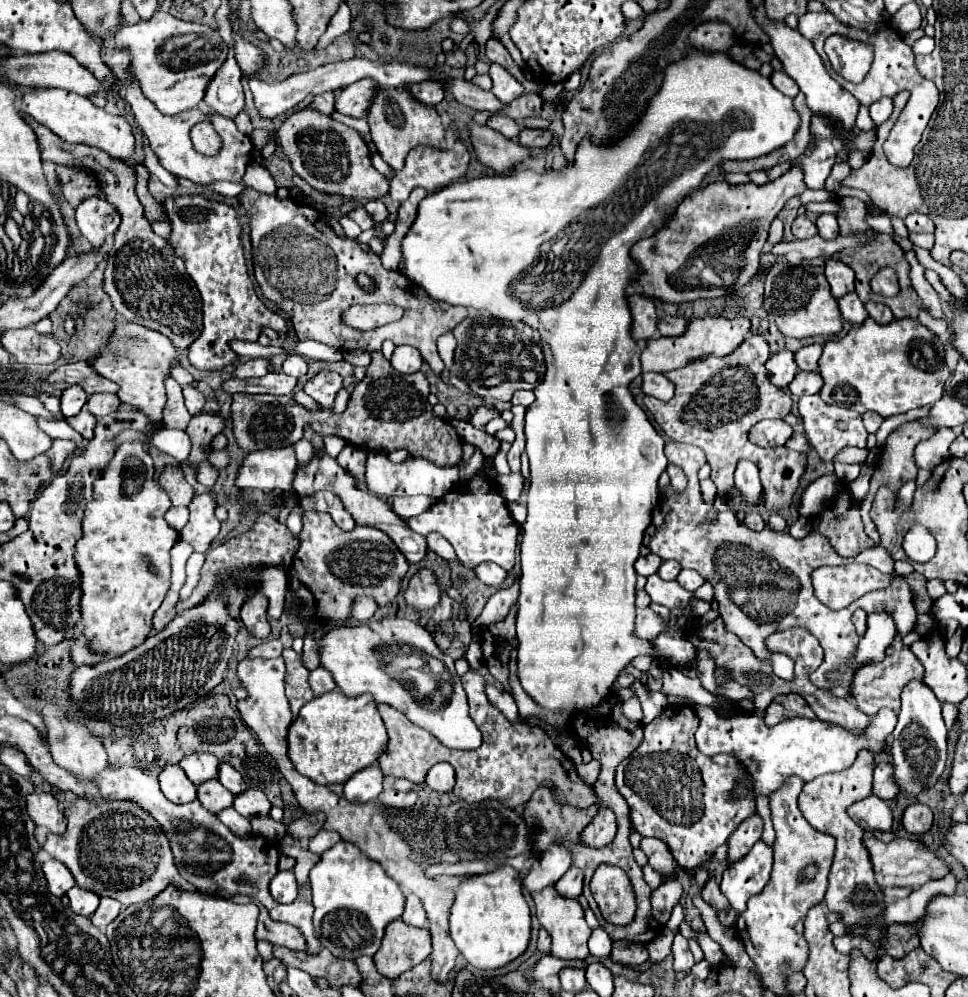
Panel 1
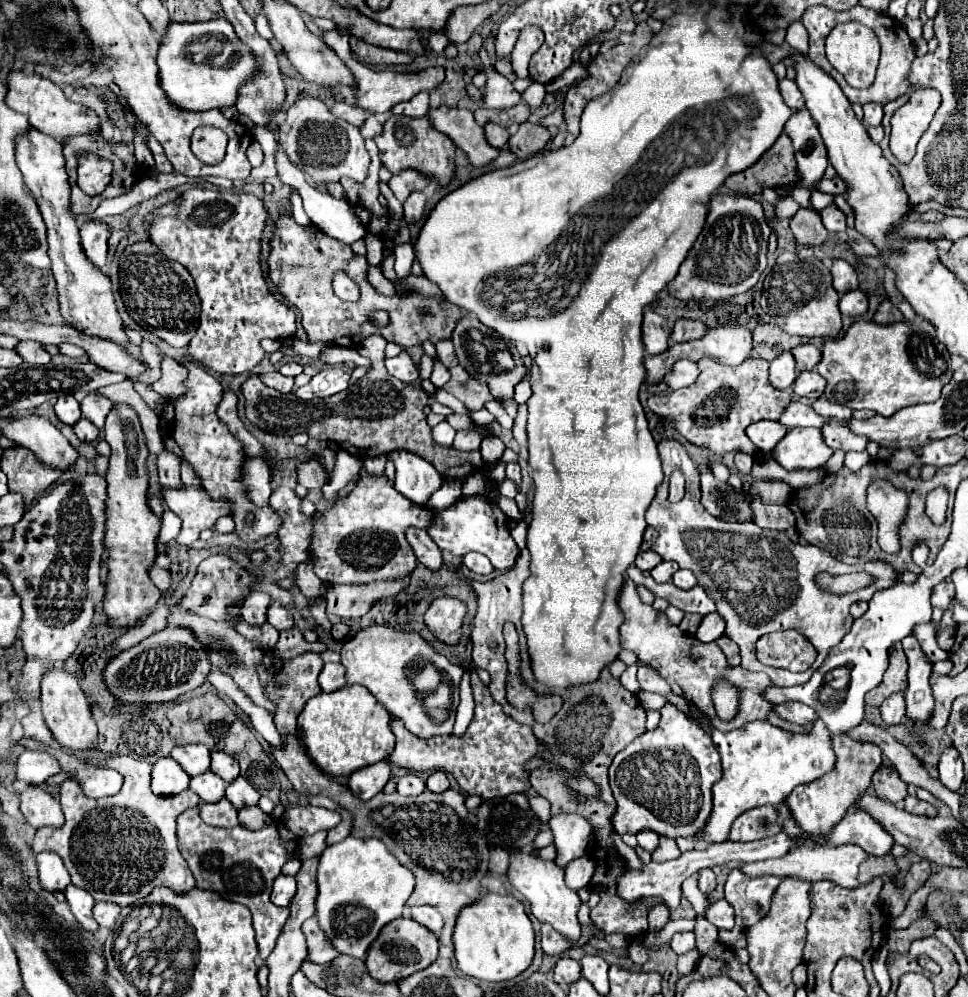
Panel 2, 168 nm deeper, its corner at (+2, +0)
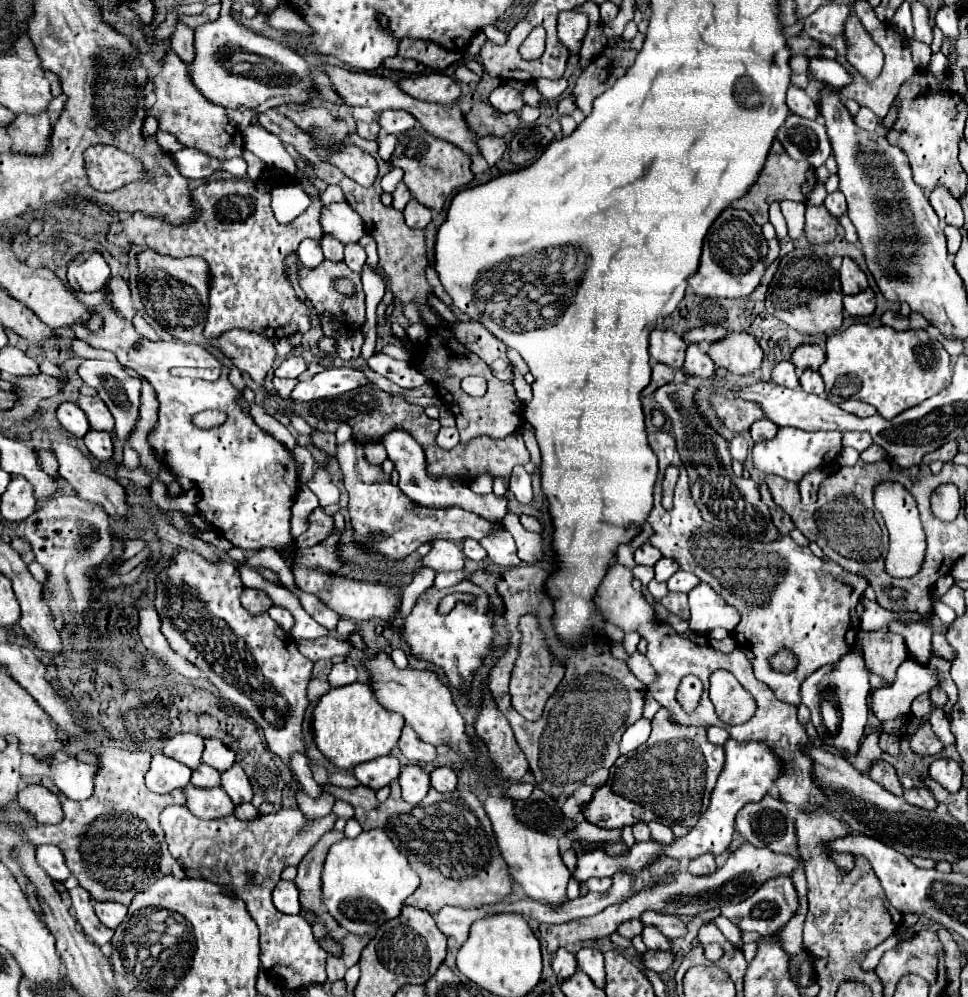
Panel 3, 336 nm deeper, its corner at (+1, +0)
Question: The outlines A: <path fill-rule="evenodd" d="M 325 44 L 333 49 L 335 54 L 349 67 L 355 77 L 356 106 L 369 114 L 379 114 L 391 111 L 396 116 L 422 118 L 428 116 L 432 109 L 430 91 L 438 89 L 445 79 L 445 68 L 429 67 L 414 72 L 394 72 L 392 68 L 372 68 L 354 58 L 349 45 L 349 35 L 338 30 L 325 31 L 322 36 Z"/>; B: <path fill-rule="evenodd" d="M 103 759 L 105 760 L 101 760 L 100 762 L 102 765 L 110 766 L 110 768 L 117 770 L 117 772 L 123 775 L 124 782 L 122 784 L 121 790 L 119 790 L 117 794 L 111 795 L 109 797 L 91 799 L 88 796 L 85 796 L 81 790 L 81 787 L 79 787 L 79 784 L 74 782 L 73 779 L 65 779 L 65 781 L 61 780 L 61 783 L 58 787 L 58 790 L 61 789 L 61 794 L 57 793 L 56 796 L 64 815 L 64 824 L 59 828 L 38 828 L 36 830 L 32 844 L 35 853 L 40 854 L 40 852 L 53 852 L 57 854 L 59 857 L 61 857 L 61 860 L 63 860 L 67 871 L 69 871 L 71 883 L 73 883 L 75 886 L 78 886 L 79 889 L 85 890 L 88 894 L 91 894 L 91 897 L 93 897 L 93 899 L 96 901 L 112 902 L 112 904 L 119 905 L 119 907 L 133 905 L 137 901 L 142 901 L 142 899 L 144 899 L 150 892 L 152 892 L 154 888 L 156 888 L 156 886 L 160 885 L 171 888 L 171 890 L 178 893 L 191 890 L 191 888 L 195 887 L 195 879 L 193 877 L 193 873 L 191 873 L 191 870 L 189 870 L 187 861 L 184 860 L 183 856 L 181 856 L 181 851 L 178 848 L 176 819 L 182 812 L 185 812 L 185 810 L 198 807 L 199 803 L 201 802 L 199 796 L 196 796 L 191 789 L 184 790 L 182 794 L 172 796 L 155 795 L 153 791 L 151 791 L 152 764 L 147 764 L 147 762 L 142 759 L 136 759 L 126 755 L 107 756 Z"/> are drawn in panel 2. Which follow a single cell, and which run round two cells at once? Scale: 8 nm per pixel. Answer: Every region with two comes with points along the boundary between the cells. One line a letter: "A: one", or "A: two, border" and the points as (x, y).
A: two, border (428, 92), (424, 90), (416, 93), (409, 99), (399, 101), (391, 110)
B: one

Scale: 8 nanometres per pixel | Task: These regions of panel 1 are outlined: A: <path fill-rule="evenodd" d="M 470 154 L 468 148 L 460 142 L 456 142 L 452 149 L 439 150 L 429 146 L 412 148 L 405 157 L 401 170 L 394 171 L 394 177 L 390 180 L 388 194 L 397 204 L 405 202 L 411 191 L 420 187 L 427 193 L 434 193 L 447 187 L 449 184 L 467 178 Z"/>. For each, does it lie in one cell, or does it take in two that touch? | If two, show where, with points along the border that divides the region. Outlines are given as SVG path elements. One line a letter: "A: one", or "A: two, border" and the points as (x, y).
A: one

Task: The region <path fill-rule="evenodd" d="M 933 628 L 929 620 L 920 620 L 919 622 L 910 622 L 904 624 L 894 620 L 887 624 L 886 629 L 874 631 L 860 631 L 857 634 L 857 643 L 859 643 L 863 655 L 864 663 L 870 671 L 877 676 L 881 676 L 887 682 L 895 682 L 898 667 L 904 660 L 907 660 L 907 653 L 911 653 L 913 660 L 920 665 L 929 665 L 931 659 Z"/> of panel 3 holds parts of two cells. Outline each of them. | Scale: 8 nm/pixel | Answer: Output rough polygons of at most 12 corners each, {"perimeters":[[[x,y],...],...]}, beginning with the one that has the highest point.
{"perimeters":[[[894,620],[886,630],[901,634],[907,651],[929,665],[933,628],[929,620]],[[886,629],[857,634],[864,663],[895,682],[907,660],[901,634]]]}

